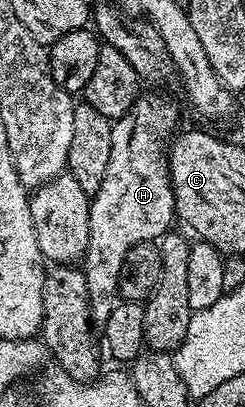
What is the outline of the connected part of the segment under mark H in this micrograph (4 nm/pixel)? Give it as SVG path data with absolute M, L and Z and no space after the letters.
M152 91L156 93L146 93L143 92L141 96L139 96L138 100L134 102L134 105L132 108L128 110L124 114L123 117L117 118L112 124L112 155L108 155L108 167L104 171L104 183L100 183L100 191L96 191L95 193L92 194L92 200L90 202L90 218L88 219L88 247L86 248L86 255L84 258L84 272L86 274L86 282L88 283L88 295L90 296L90 315L91 318L95 322L101 323L104 322L108 319L108 315L112 315L112 307L114 305L117 305L120 298L118 296L118 284L120 283L120 267L124 267L124 259L128 255L128 251L130 248L133 247L133 245L139 245L140 243L144 243L145 241L154 241L155 239L161 238L162 234L167 232L171 228L170 224L175 224L176 221L176 214L174 212L174 196L172 195L172 187L170 186L170 159L168 156L168 146L171 144L172 138L175 136L176 130L179 128L178 125L178 109L176 106L173 105L172 102L169 101L168 98L166 97L161 97L160 94L161 92L158 91Z

